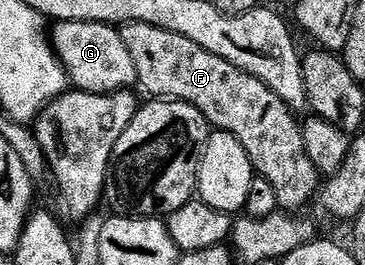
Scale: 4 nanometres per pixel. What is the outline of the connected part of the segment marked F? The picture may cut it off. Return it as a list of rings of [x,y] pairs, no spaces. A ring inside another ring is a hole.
[[[126,23],[120,28],[123,41],[131,53],[131,61],[135,61],[137,70],[137,83],[145,86],[150,91],[150,96],[164,97],[169,101],[180,101],[190,103],[205,114],[205,120],[208,121],[216,130],[226,131],[239,141],[253,162],[254,172],[261,175],[267,182],[273,186],[273,191],[277,194],[277,199],[282,208],[293,211],[301,209],[297,207],[310,206],[311,200],[316,196],[319,190],[319,172],[316,164],[305,152],[305,142],[301,139],[301,128],[299,119],[296,119],[294,108],[288,107],[259,77],[251,73],[241,71],[231,61],[195,45],[185,35],[180,35],[174,31],[168,31],[162,27],[156,27],[150,23]]]

